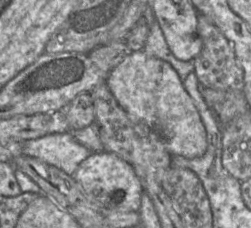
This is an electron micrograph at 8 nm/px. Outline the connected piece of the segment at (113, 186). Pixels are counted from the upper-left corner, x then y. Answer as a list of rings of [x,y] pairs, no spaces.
[[[94,152],[82,161],[73,175],[85,195],[97,204],[120,212],[138,212],[143,188],[133,167],[111,152]]]

